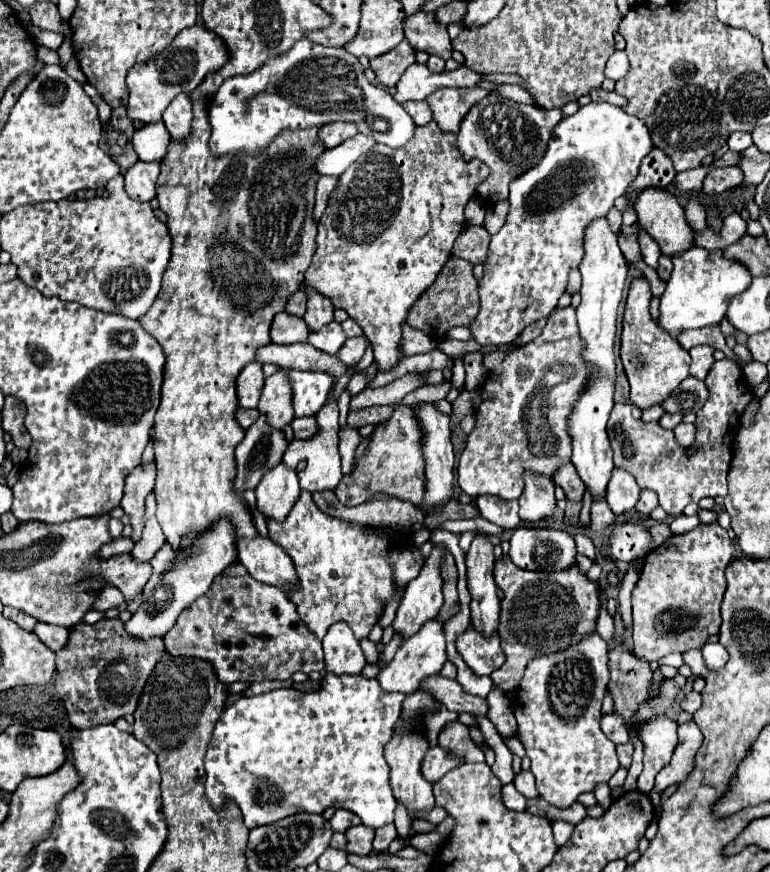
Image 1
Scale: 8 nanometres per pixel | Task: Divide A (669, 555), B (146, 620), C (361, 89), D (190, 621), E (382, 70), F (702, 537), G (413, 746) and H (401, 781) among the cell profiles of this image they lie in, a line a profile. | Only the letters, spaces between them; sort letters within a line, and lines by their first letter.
A F
B
C
D
E
G H

